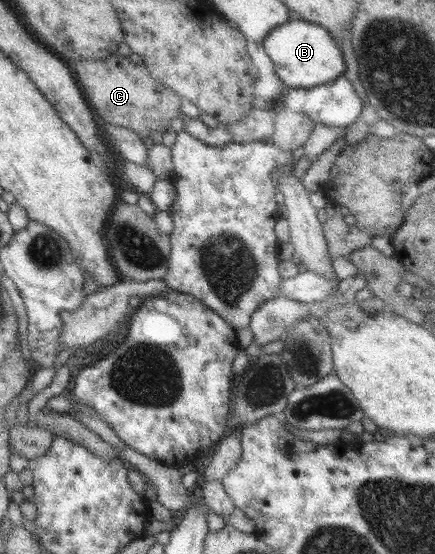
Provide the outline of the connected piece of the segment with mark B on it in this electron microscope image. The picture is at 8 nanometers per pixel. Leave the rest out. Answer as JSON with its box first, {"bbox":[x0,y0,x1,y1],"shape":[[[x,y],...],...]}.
{"bbox":[263,19,345,89],"shape":[[[290,19],[275,27],[263,39],[265,52],[274,64],[274,71],[287,87],[304,89],[313,88],[336,79],[344,73],[345,61],[340,44],[321,25],[300,20]]]}

